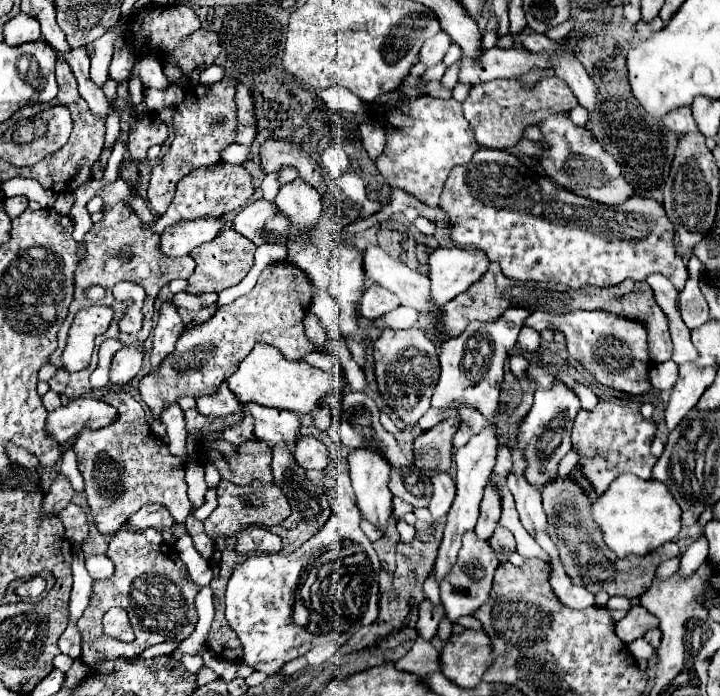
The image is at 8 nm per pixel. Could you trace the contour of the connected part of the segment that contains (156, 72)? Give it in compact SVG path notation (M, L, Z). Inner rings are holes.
M150 52L146 58L138 60L136 66L134 66L134 70L132 70L132 76L140 76L142 78L142 84L146 88L166 90L170 86L168 78L164 76L162 60L160 60L160 54L158 52Z

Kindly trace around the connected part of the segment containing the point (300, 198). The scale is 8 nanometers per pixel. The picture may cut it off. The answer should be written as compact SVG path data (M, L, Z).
M302 178L284 184L276 196L276 206L292 218L292 226L312 226L320 220L322 202L318 192Z

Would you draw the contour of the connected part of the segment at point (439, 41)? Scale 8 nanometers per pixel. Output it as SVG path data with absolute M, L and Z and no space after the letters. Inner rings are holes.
M438 32L438 34L432 36L428 42L424 42L422 52L420 52L420 60L426 62L426 66L438 64L438 62L444 58L444 54L446 54L446 50L448 50L450 44L452 44L452 40L448 38L448 34Z

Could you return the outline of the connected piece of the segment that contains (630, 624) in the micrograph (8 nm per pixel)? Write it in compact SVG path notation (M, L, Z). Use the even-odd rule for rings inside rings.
M634 606L626 618L622 618L618 624L616 624L616 636L630 644L634 642L636 638L642 638L648 630L652 628L658 628L658 620L642 606Z

